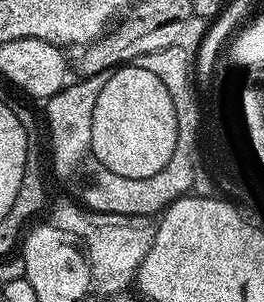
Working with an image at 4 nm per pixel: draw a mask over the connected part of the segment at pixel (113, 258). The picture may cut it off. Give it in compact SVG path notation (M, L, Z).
M63 195L49 201L49 221L80 243L86 255L86 263L90 265L91 279L95 283L133 279L138 273L138 265L144 256L148 256L148 248L152 248L155 219L145 214L125 214L122 222L108 221L104 212L88 210L73 197Z

